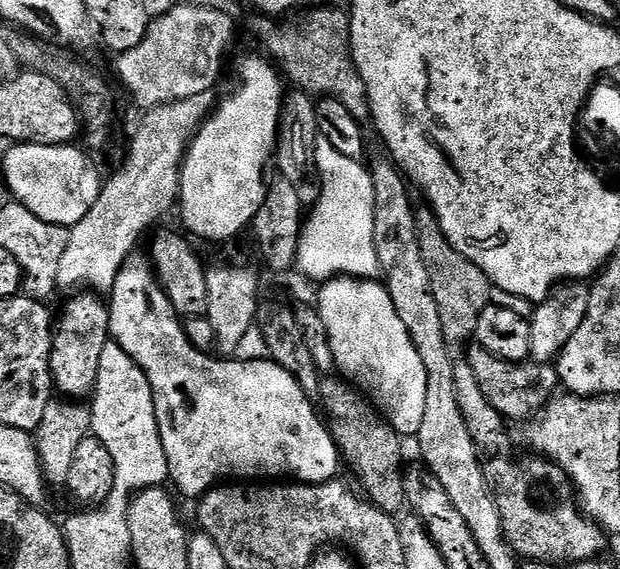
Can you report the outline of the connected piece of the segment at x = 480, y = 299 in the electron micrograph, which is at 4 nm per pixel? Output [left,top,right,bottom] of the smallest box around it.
[415,206,493,351]

